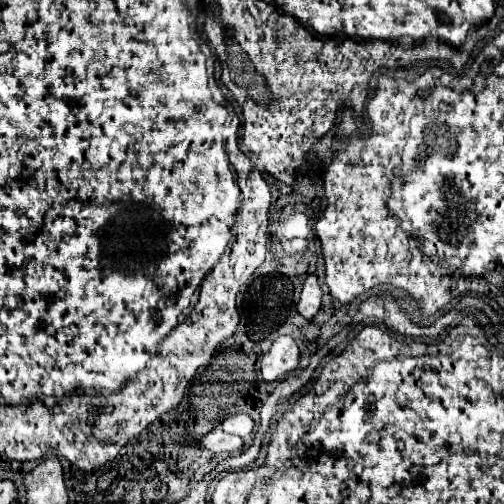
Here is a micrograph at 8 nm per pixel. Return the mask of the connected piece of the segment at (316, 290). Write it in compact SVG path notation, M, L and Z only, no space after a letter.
M312 274L306 278L304 282L304 288L302 288L302 296L300 296L300 302L298 302L298 312L300 316L304 316L306 320L314 318L316 312L320 310L320 302L322 302L322 290L320 290L320 284L318 284L318 278Z

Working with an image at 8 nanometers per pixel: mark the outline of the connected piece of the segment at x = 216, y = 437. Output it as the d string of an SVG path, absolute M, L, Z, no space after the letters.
M216 428L214 432L208 432L202 442L200 442L200 448L206 448L210 452L216 452L216 454L236 454L240 452L244 446L244 440L240 436L232 436L232 434L226 434L224 430Z

